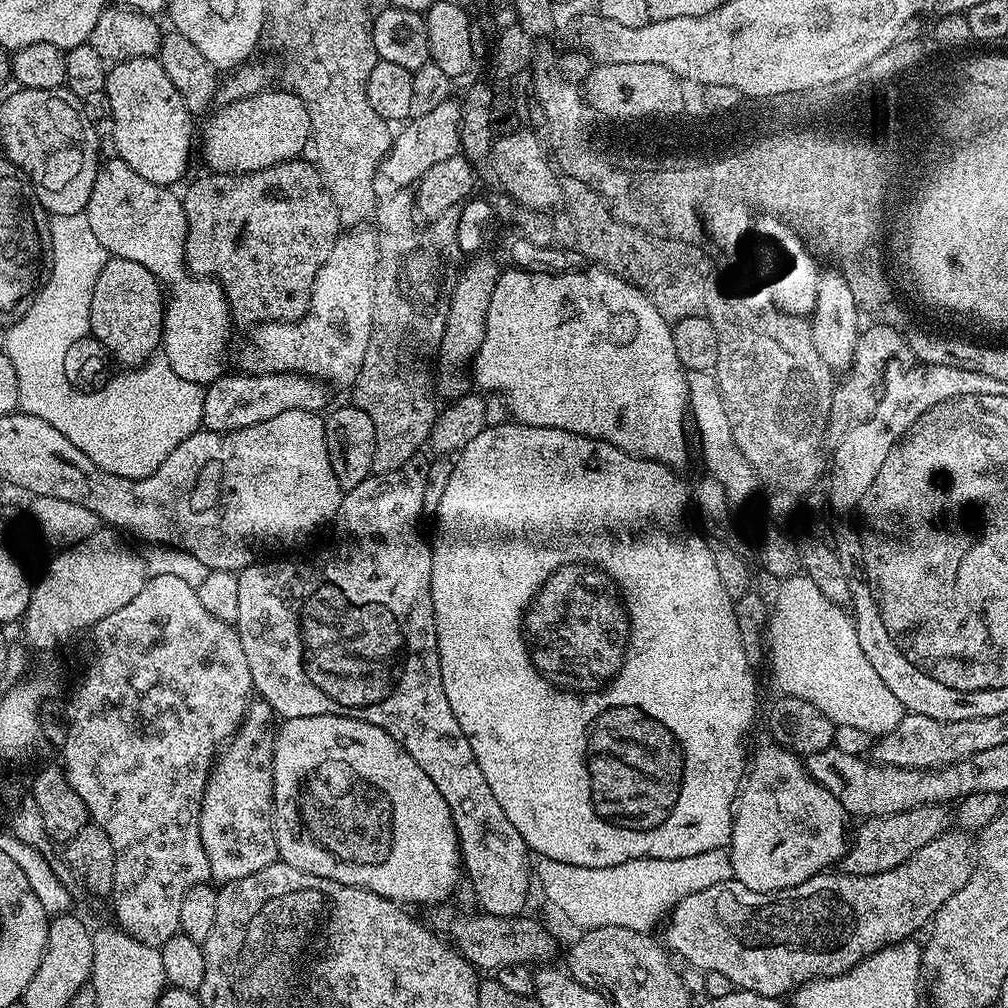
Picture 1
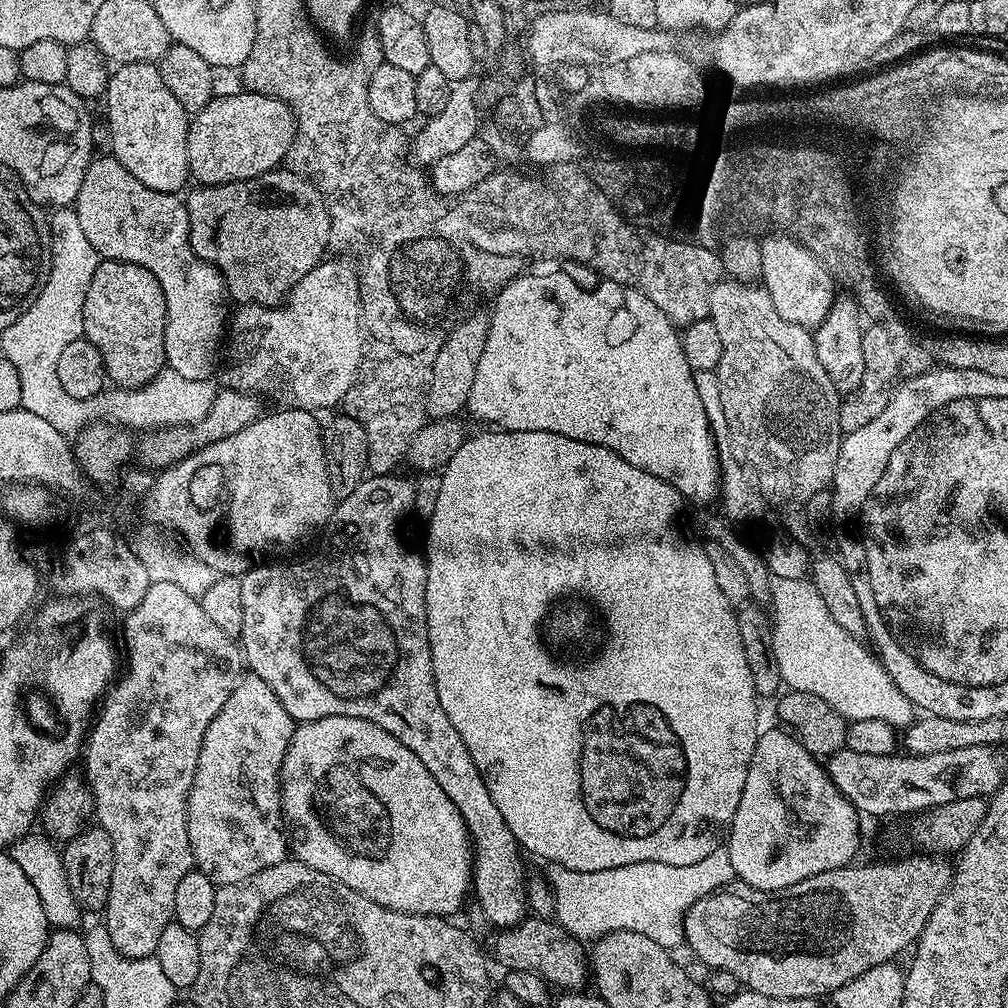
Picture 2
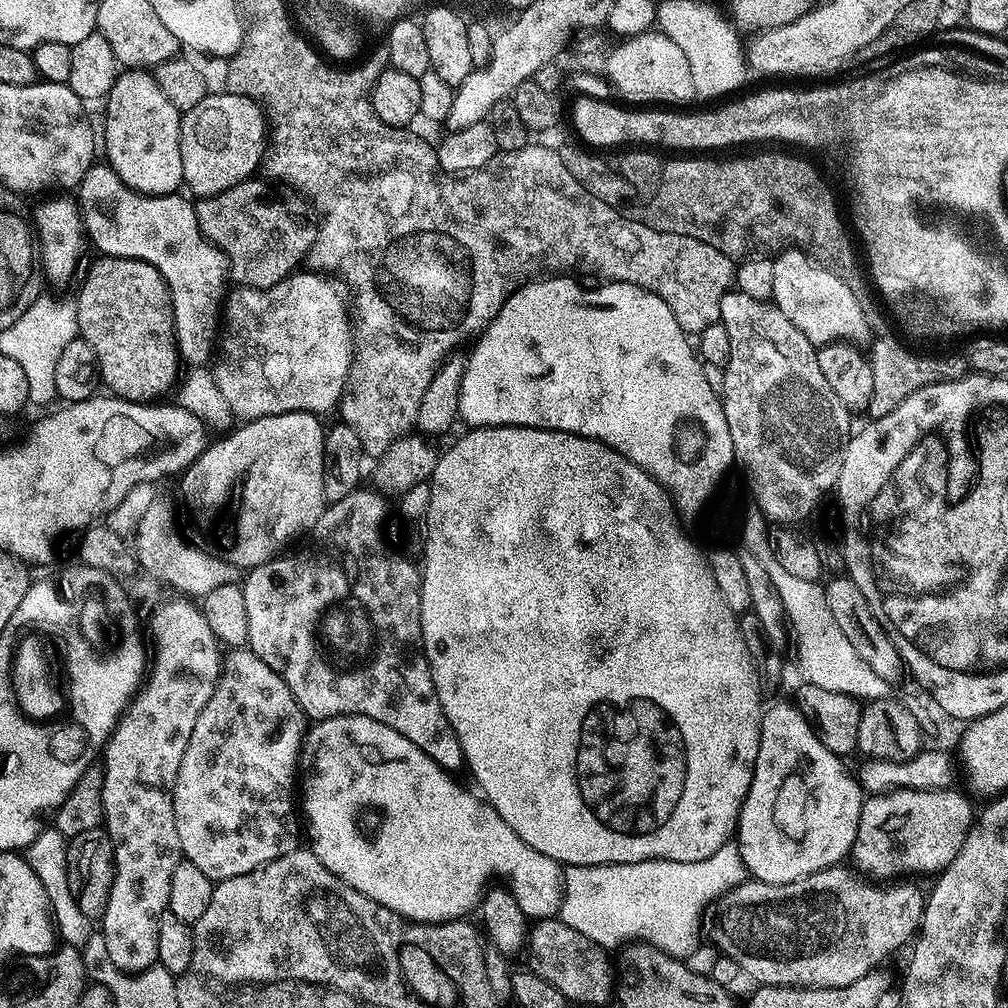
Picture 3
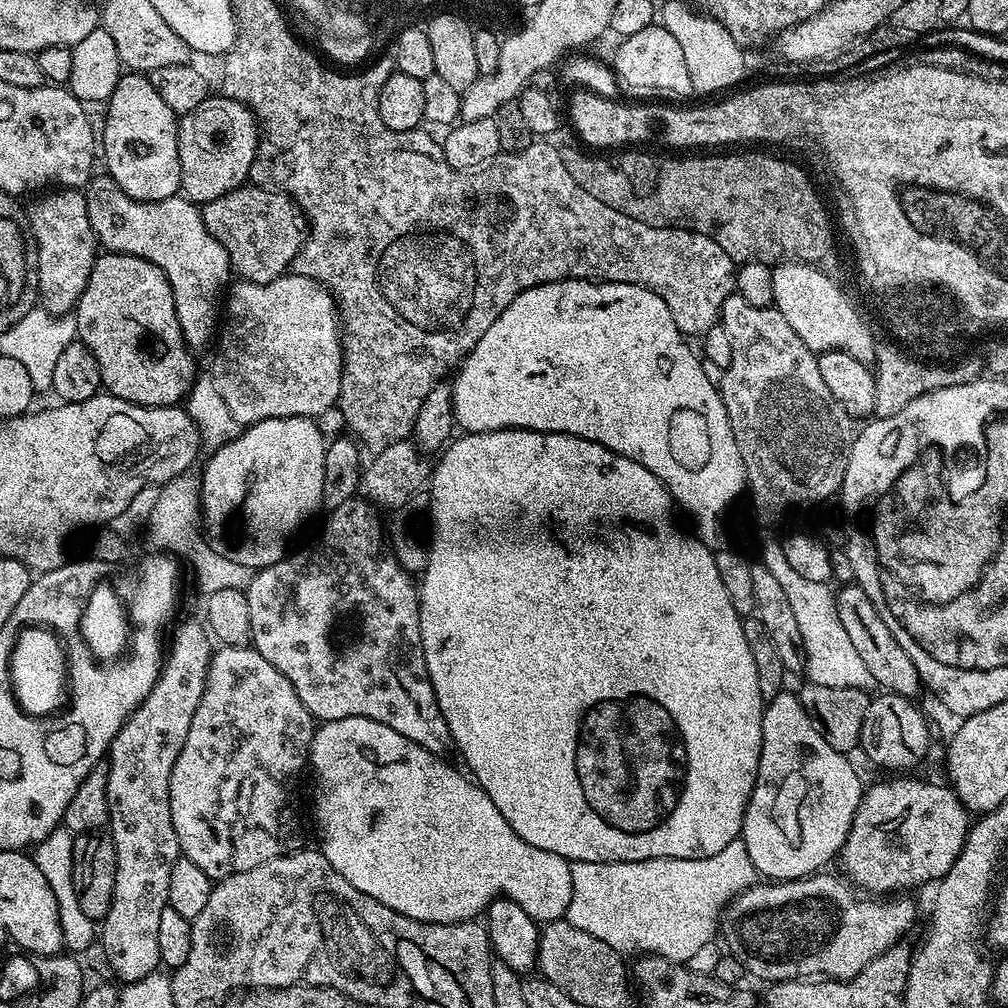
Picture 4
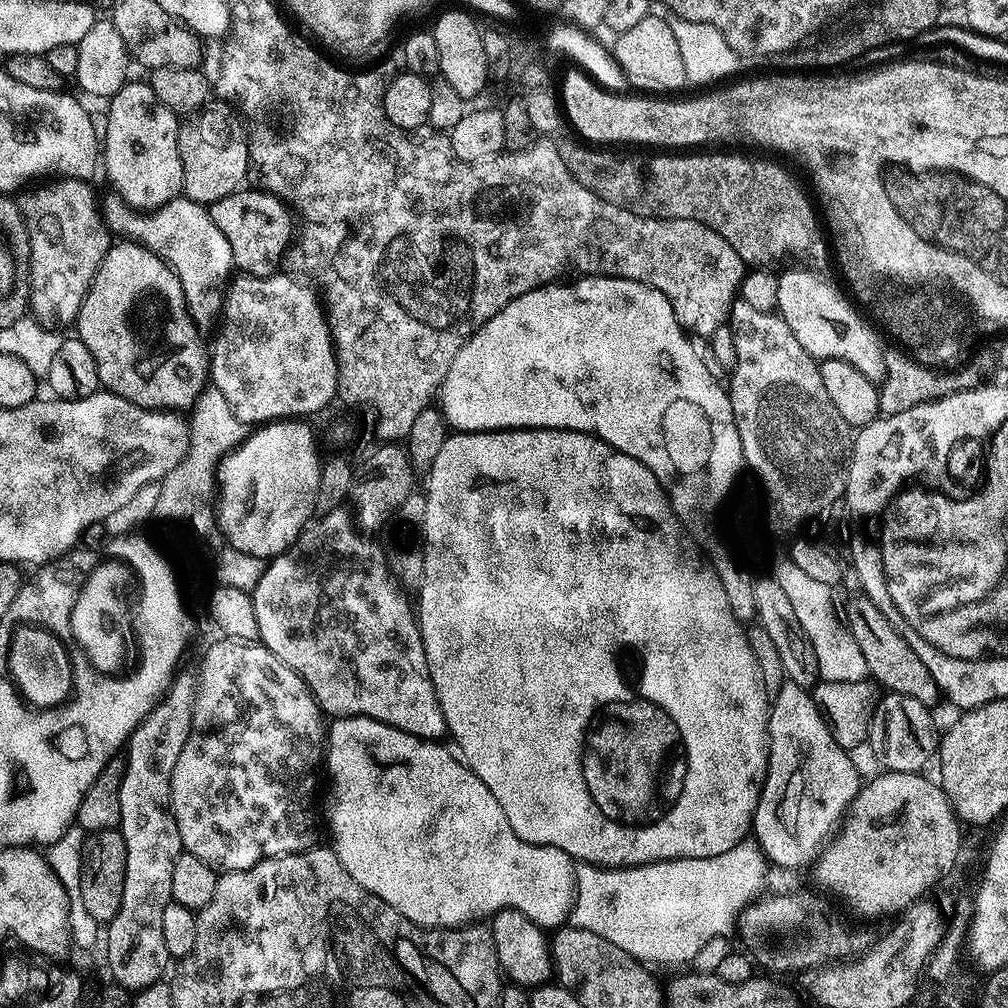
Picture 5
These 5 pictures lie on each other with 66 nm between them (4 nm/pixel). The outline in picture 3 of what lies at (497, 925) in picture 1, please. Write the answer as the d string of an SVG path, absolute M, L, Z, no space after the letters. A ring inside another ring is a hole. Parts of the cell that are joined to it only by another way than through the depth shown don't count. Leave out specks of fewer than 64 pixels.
M549 918L535 921L528 933L527 952L527 971L538 974L538 978L546 978L546 982L562 990L564 997L573 1005L604 1004L608 999L613 999L614 968L609 953L600 945L590 942L590 938L578 934L578 930L566 926L564 920Z

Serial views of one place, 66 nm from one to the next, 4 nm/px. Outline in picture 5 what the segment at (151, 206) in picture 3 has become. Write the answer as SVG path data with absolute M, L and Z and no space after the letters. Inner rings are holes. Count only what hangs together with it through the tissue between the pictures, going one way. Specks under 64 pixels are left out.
M112 194L102 202L101 215L109 231L118 238L144 245L171 265L182 282L188 312L197 329L205 330L217 323L223 311L226 289L233 271L233 252L226 236L210 218L207 207L179 196L150 213L128 207L123 199Z

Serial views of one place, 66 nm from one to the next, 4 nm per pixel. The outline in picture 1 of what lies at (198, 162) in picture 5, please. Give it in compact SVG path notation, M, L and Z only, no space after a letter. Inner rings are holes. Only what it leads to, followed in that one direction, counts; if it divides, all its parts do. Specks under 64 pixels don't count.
M265 90L245 100L225 103L220 106L224 108L217 107L207 117L204 160L213 173L266 170L275 164L297 159L307 149L312 134L312 114L300 96L287 90L279 91Z

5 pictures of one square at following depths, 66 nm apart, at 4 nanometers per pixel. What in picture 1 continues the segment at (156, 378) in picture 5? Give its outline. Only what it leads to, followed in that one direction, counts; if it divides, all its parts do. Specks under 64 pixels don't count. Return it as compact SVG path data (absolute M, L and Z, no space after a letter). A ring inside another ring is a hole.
M113 256L102 266L90 300L91 335L120 366L139 366L161 347L166 298L162 285L150 270L129 259Z

